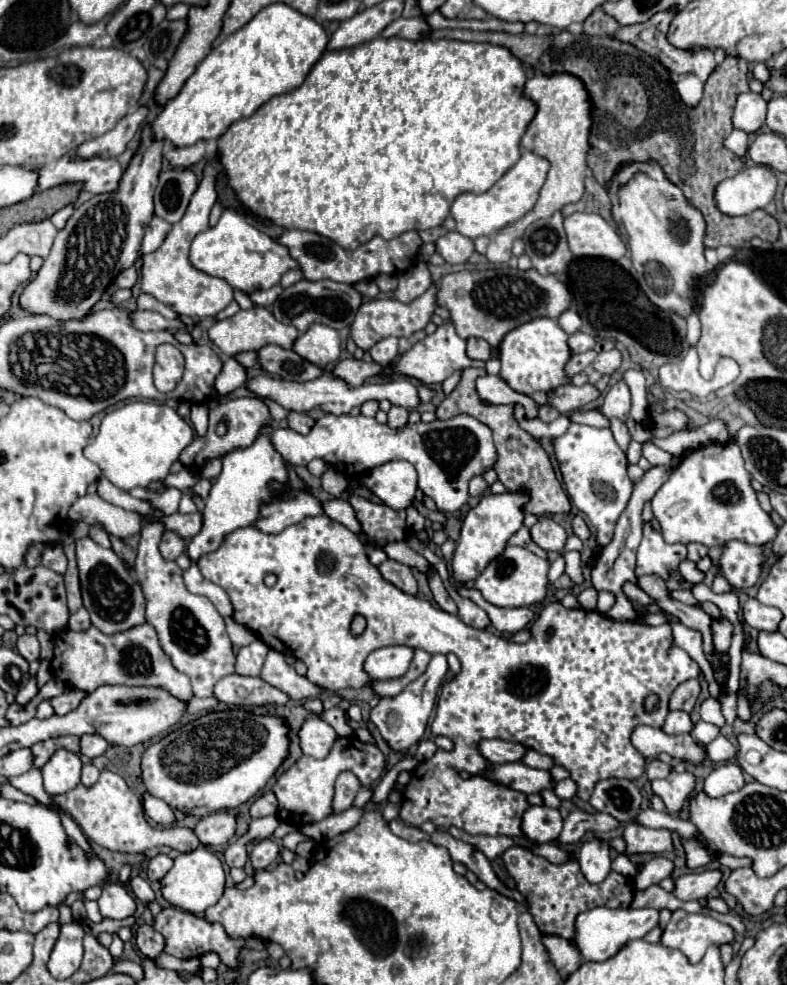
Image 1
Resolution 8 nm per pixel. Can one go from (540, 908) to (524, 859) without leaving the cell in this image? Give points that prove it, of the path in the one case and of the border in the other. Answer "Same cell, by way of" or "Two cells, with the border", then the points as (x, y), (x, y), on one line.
Same cell, by way of (527, 884)

